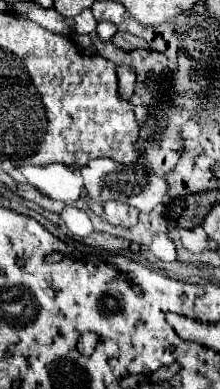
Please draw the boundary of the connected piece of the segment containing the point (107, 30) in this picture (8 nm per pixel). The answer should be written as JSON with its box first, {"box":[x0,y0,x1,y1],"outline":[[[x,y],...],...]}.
{"box":[95,22,117,42],"outline":[[[99,22],[99,24],[97,24],[97,28],[95,28],[95,32],[97,32],[97,38],[99,38],[99,40],[109,42],[109,40],[113,38],[113,34],[117,32],[117,28],[113,28],[109,22],[105,22],[105,24],[103,24],[103,22]]]}

